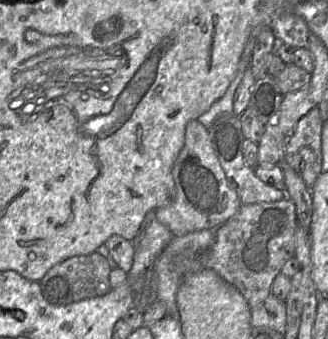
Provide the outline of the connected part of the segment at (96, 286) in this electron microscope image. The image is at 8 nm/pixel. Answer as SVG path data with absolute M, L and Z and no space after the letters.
M99 252L70 257L50 268L39 281L44 298L51 304L64 306L84 299L103 296L111 289L111 266Z

